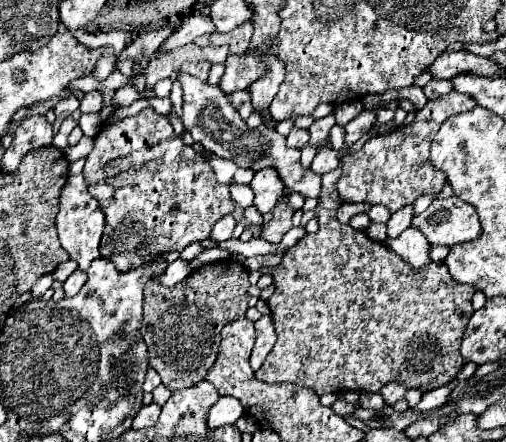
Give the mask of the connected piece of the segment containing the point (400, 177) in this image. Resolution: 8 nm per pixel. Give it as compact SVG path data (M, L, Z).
M452 91L436 101L428 101L418 113L412 125L400 127L388 135L370 137L356 155L342 159L342 179L338 181L338 193L342 201L384 205L390 213L414 203L424 193L436 193L446 185L442 171L430 165L430 143L440 125L454 113L464 113L476 107L476 101L468 95Z

